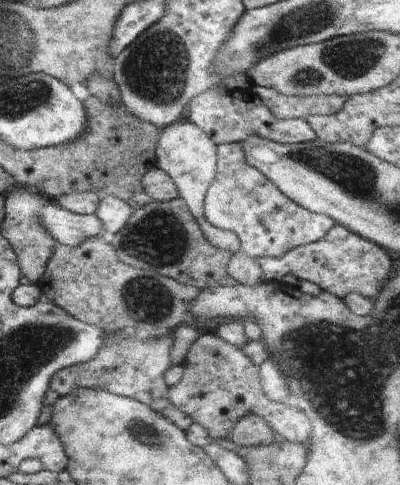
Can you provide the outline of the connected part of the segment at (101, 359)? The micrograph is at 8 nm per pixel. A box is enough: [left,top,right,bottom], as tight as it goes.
[50,333,194,431]

